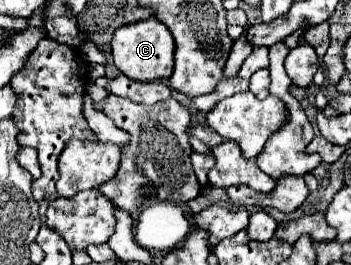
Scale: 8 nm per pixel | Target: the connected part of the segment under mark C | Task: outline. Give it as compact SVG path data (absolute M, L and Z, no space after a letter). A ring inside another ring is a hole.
M150 17L140 23L122 25L112 37L112 55L114 65L134 81L150 83L158 79L168 79L174 69L174 37L170 29L156 17Z

